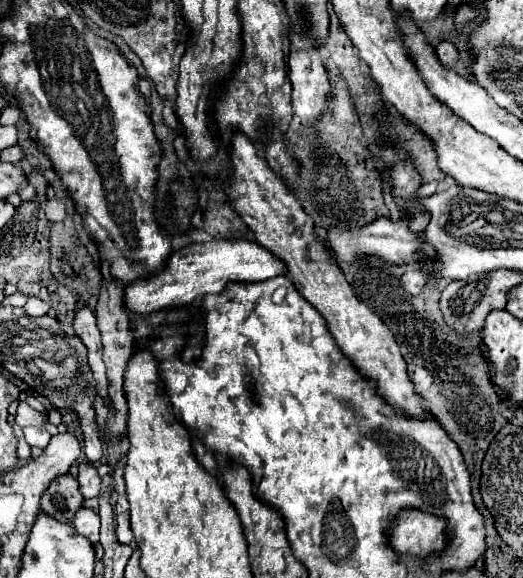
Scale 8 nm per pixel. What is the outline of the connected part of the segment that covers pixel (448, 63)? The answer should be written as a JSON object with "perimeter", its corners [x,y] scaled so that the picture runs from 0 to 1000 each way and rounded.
{"perimeter":[[[847,69],[832,87],[836,87],[836,97],[839,97],[839,107],[843,107],[851,118],[866,118],[866,114],[870,114],[870,107],[874,107],[874,100],[878,100],[878,90],[874,90],[874,83],[870,83],[862,73]]]}

